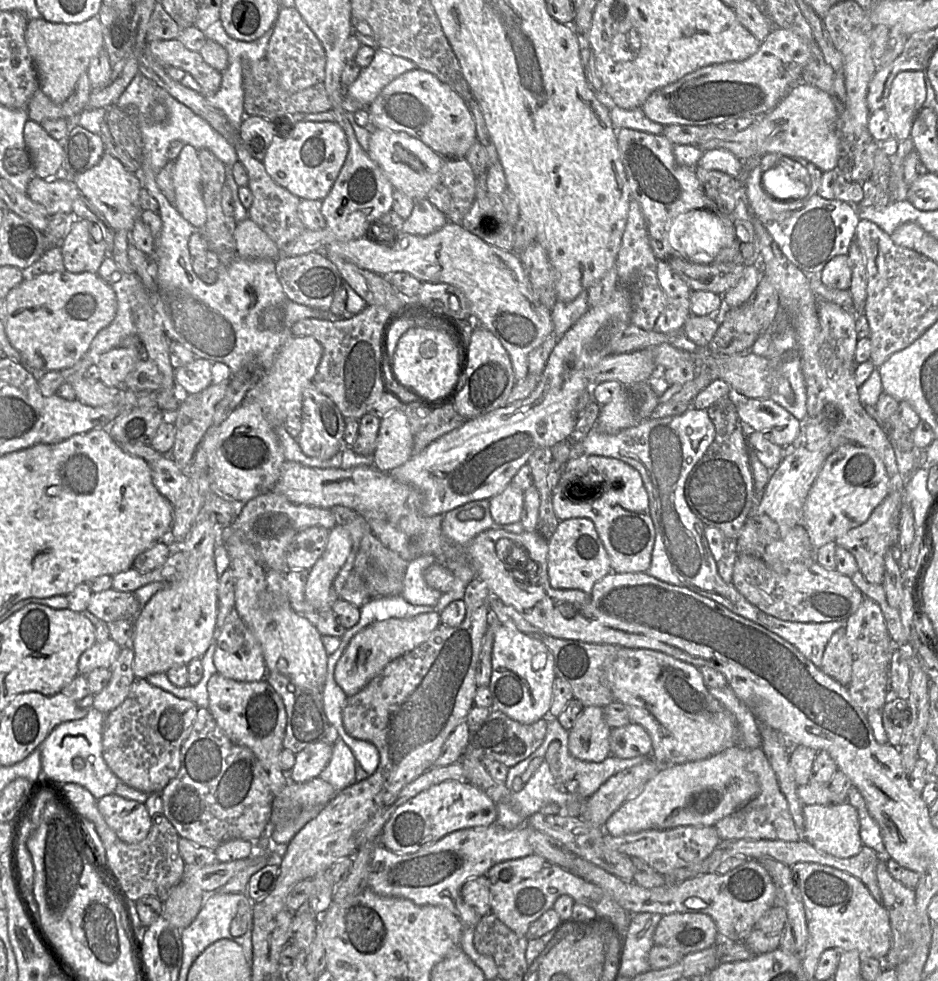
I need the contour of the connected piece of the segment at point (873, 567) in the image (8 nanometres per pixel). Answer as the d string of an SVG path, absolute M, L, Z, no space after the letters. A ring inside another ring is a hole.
M890 492L873 510L870 517L862 525L839 536L835 543L848 550L856 559L858 569L871 584L881 584L884 580L884 558L886 552L897 546L900 531L900 510L904 503L904 493Z

